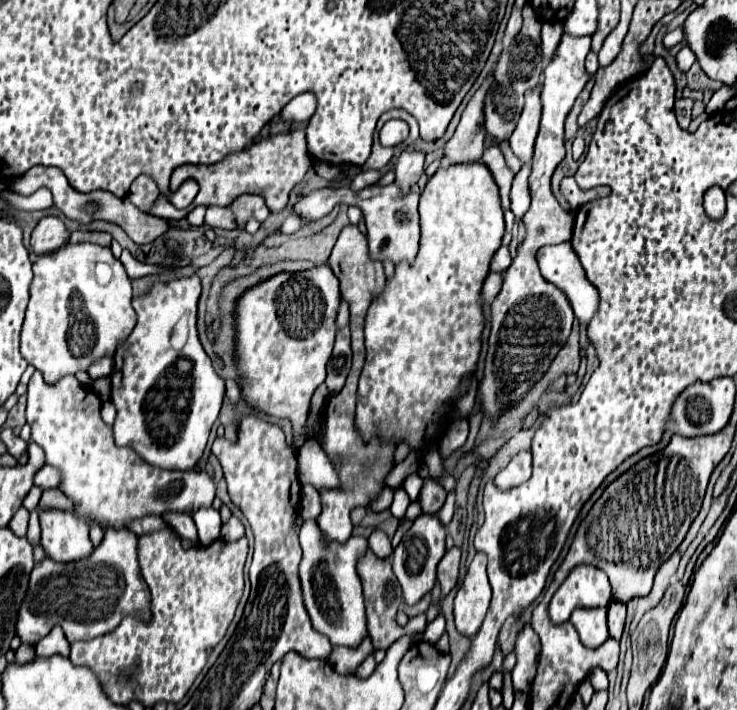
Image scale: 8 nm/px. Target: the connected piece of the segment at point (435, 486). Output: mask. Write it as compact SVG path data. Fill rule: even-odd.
M431 477L425 479L421 493L419 493L419 505L423 509L423 513L437 513L441 509L441 505L445 503L445 495L447 491L443 489L443 485Z

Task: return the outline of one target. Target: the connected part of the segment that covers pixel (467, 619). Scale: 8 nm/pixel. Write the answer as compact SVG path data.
M477 553L455 597L455 625L463 635L469 637L479 631L479 623L483 623L483 615L487 613L491 601L491 587L487 581L485 565L487 557L483 553Z

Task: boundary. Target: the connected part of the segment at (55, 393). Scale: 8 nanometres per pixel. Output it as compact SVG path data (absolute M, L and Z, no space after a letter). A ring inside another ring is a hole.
M39 371L33 373L27 389L27 423L31 425L31 439L43 447L47 465L61 471L59 489L73 501L73 513L83 517L89 525L109 525L113 529L127 527L133 519L143 519L147 515L165 513L189 513L193 515L201 507L211 507L215 499L215 483L205 471L167 471L157 469L141 461L141 457L131 451L117 447L113 441L111 427L101 419L101 399L89 387L81 385L77 377L65 377L55 385L47 385Z

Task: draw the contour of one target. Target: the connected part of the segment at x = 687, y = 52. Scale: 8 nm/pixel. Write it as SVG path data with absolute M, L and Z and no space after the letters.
M688 45L683 47L676 55L676 61L679 69L683 72L687 72L693 65L693 51Z

